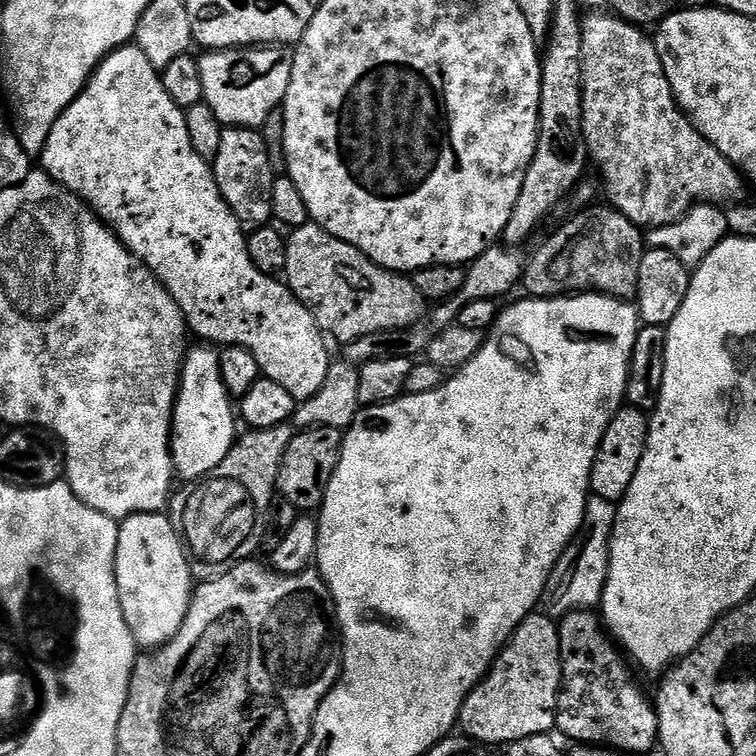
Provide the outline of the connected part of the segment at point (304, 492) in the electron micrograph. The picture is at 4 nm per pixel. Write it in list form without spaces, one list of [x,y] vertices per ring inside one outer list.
[[[318,425],[297,431],[280,463],[280,476],[276,479],[279,495],[288,500],[301,513],[312,514],[324,502],[324,495],[330,486],[334,470],[340,467],[340,448],[336,436],[341,429]]]

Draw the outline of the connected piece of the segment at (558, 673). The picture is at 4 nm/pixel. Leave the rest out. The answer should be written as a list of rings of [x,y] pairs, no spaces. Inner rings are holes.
[[[547,614],[527,616],[492,663],[488,675],[466,698],[459,731],[480,744],[499,746],[551,733],[556,726],[556,703],[563,677],[557,621]]]

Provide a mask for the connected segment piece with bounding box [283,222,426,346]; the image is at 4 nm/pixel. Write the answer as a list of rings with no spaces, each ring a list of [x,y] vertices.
[[[309,222],[300,228],[291,229],[287,242],[283,275],[286,277],[288,287],[312,311],[320,331],[331,339],[333,336],[334,339],[341,340],[341,345],[347,346],[351,340],[357,340],[366,334],[381,332],[384,328],[408,329],[411,324],[421,319],[423,312],[420,311],[426,307],[426,301],[407,275],[378,266],[366,254],[334,238],[319,224]]]

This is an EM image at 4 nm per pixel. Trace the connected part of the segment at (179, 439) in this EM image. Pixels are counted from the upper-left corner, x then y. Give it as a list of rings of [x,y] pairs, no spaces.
[[[212,346],[200,347],[204,348],[193,347],[184,359],[170,437],[175,475],[191,482],[199,482],[211,476],[212,471],[224,461],[226,454],[230,454],[238,439],[238,412],[224,382],[221,353]]]

